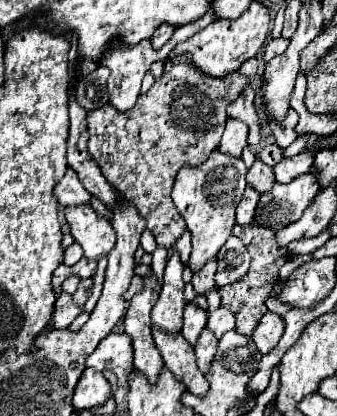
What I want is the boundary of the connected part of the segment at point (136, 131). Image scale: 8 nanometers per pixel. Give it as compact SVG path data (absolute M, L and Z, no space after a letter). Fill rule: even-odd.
M186 54L174 56L166 62L164 74L156 78L152 88L146 94L140 94L136 106L128 112L118 112L110 104L88 112L88 152L98 162L104 178L124 196L128 198L136 208L138 214L146 220L148 230L156 236L156 242L160 246L174 246L174 242L184 232L186 224L180 212L176 210L170 192L174 186L174 178L182 166L198 166L202 164L210 152L218 148L218 142L222 138L224 126L226 126L226 106L238 98L238 94L246 88L248 78L240 72L226 74L226 78L206 78Z

